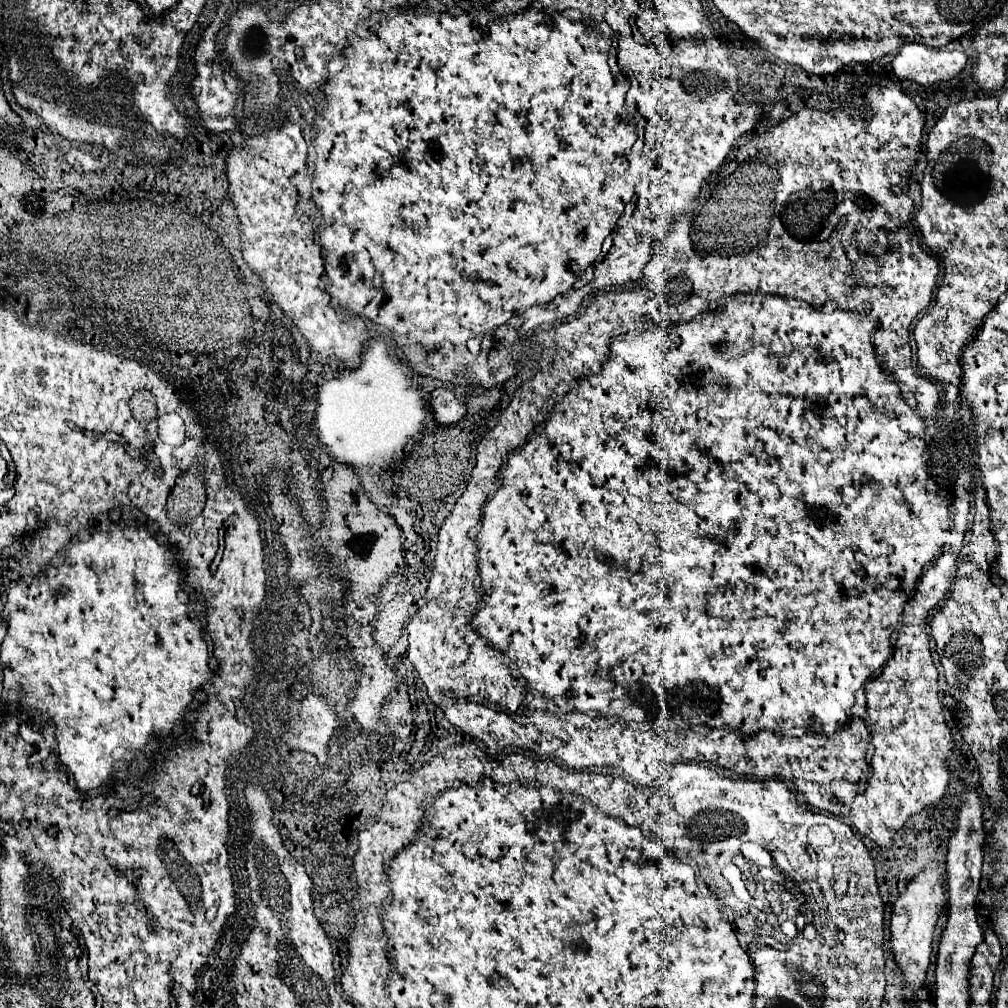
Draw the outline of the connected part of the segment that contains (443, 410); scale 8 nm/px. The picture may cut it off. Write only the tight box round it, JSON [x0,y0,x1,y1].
[430,388,466,424]

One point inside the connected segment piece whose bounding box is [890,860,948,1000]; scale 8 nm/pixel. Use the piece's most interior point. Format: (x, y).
(915, 914)

